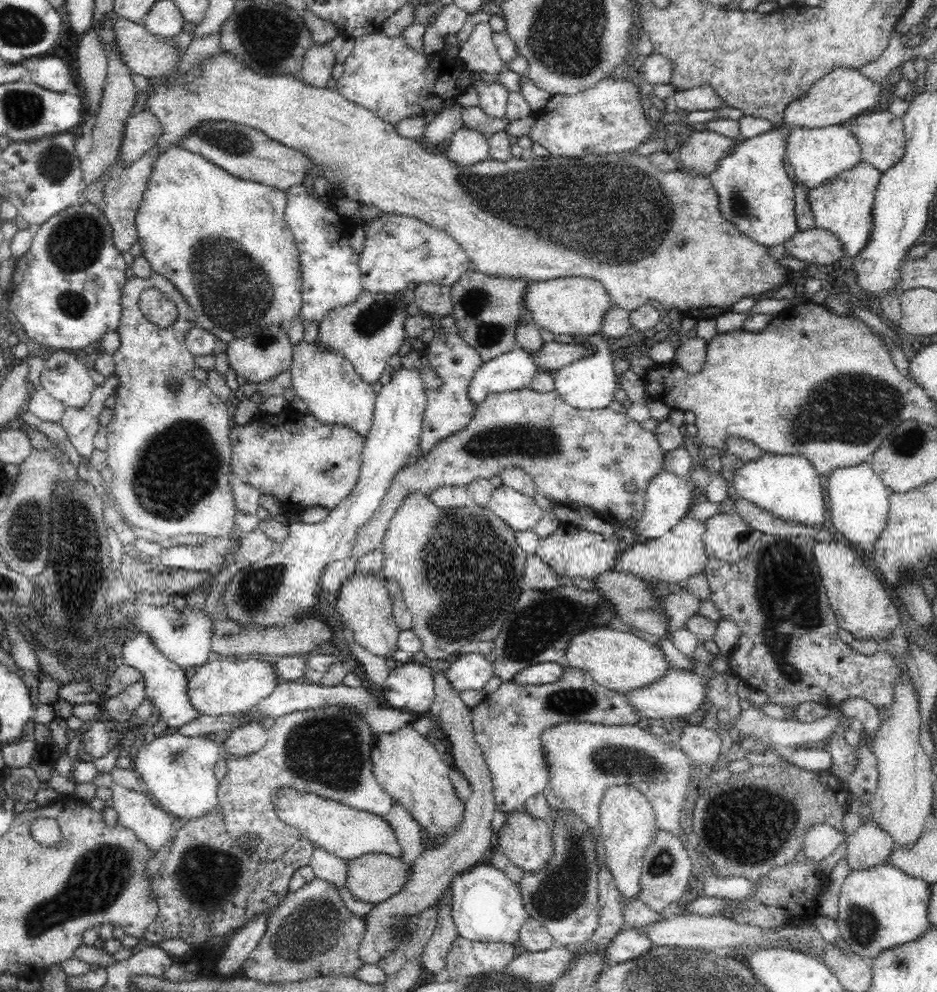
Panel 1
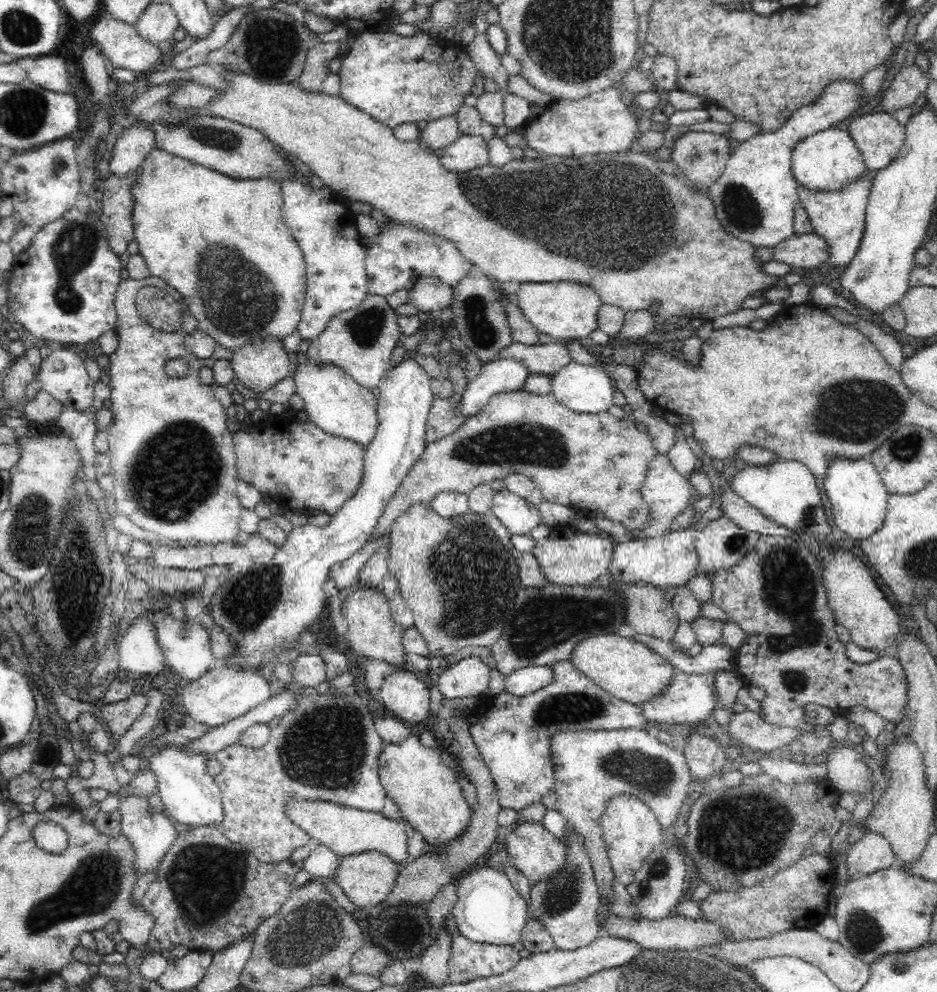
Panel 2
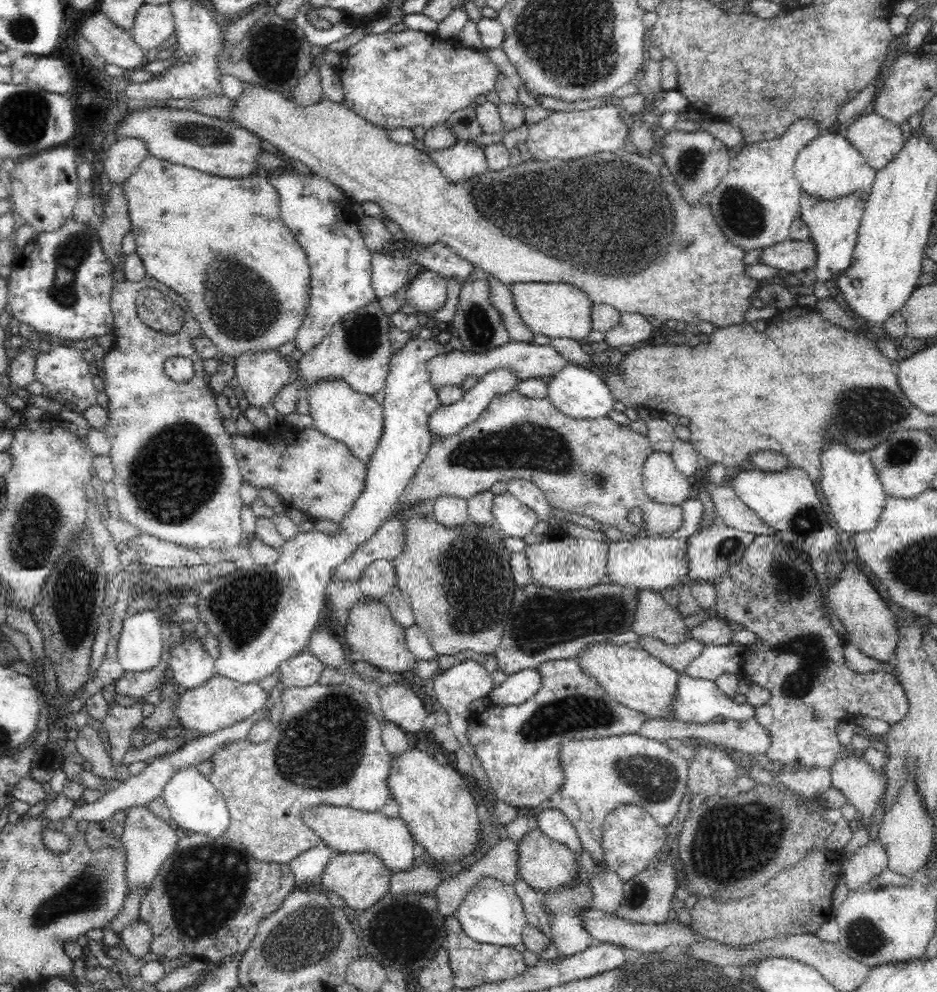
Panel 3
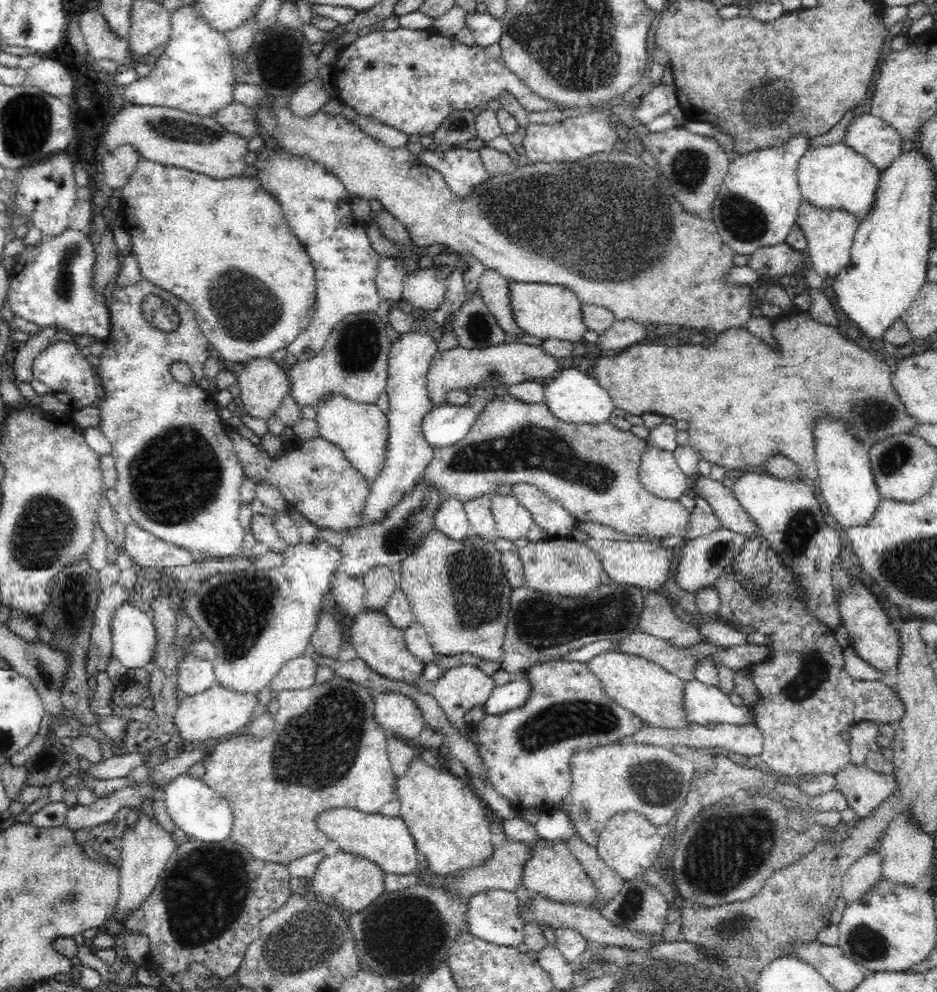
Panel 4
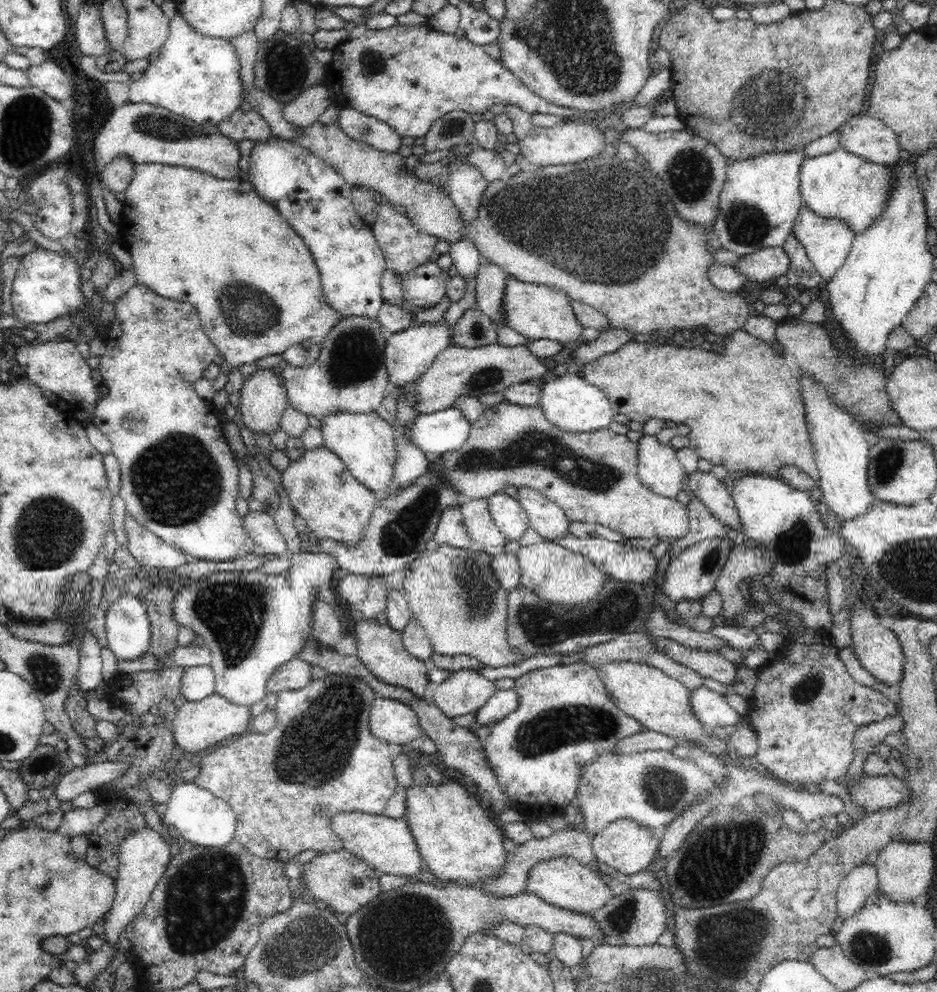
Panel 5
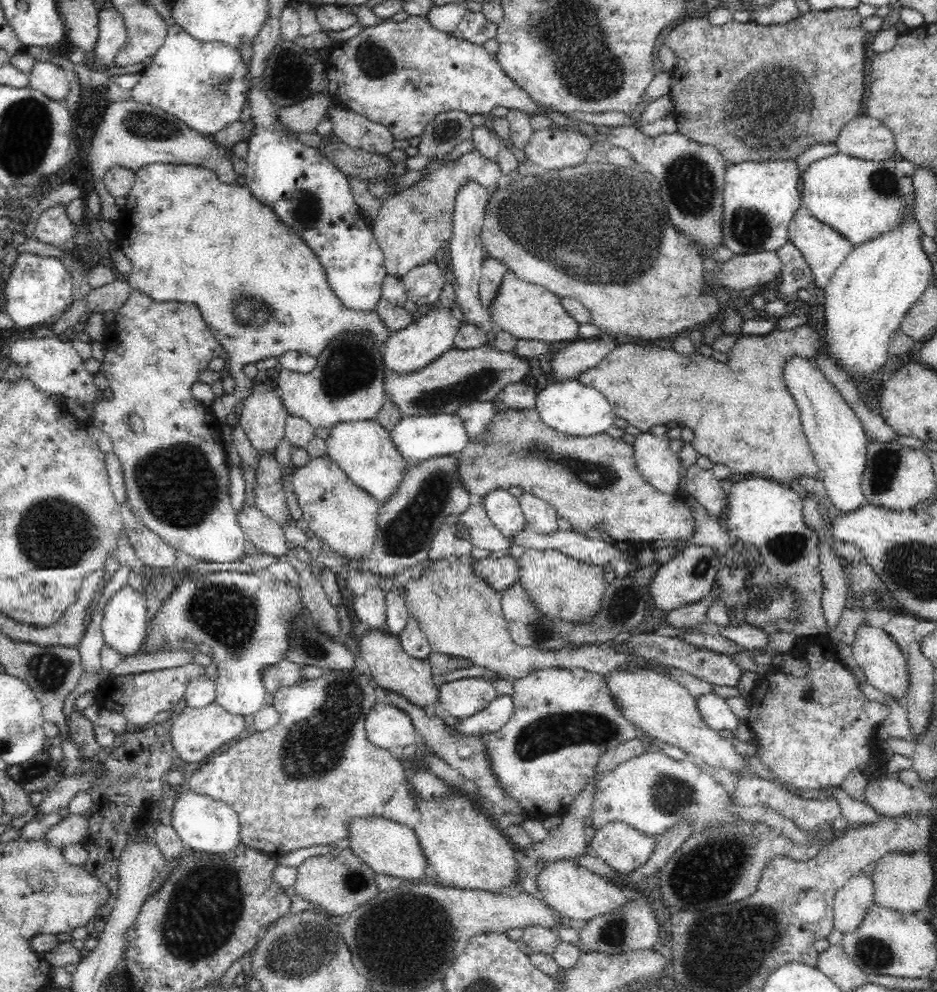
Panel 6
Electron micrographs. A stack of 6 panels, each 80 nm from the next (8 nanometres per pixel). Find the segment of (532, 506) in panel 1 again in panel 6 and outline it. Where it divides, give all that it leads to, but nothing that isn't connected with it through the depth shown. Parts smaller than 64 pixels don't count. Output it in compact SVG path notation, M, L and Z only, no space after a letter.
M496 488L487 492L481 501L488 519L506 539L522 531L525 526L524 514L518 499L507 490Z

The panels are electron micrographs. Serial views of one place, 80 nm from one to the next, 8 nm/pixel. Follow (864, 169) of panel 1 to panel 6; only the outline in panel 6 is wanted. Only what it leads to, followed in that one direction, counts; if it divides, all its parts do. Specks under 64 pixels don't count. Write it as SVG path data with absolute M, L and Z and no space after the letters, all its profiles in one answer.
M800 206L794 210L789 224L788 240L800 251L804 261L812 270L812 285L818 288L825 288L830 282L836 269L846 260L846 257L852 252L852 245L848 239L844 239L838 232L816 220L810 213Z

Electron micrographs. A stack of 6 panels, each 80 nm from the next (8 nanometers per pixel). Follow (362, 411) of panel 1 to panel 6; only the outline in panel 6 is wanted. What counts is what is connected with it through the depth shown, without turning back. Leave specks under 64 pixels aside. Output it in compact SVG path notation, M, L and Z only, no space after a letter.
M376 419L340 423L329 431L330 438L325 442L327 456L338 464L356 486L374 497L378 506L386 504L398 490L408 468L402 455L396 451L390 433Z

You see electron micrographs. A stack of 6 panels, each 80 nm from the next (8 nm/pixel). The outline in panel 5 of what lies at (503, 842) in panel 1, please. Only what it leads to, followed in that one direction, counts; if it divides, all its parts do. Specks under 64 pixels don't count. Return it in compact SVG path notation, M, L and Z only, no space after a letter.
M569 856L535 864L527 876L526 891L539 896L549 905L582 915L604 908L618 894L618 888L607 885L598 872Z

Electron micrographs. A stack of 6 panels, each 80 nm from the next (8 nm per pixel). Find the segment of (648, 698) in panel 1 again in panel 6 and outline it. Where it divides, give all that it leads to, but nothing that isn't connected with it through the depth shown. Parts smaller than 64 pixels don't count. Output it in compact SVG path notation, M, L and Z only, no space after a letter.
M716 693L705 694L697 698L697 707L703 721L715 731L729 730L733 738L737 738L739 724L742 720L738 719L724 697Z

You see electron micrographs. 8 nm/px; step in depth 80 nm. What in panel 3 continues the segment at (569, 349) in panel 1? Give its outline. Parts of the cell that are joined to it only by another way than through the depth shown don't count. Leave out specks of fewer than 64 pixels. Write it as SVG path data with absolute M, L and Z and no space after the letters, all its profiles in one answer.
M508 341L502 346L490 348L488 352L470 352L466 349L452 349L450 352L440 352L431 358L427 364L429 381L434 392L447 386L460 387L466 378L481 379L485 374L496 369L510 369L514 379L524 382L528 379L549 379L569 363L550 345L536 345L534 343Z

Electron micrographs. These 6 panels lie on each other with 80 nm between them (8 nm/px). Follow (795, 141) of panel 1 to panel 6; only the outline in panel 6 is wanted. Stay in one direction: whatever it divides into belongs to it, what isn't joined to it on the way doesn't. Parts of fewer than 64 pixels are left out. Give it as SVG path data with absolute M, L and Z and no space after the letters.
M838 152L810 164L800 184L802 206L816 220L822 221L838 232L838 235L848 239L852 249L858 248L858 245L866 241L871 241L878 235L890 232L904 221L914 219L916 195L913 183L917 168L908 160L888 159L878 162L866 161Z

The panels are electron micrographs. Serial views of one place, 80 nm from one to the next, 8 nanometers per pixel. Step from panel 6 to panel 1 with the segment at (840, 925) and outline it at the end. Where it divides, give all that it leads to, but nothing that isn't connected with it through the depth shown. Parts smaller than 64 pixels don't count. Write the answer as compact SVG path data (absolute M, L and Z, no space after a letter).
M876 823L857 824L848 839L847 861L850 871L885 865L894 849L894 839Z

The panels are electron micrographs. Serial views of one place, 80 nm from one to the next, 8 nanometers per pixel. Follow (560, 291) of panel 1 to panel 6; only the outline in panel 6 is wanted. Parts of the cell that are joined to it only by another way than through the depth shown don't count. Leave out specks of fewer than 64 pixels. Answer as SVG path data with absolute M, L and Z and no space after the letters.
M507 269L488 310L497 330L508 332L516 339L537 340L549 344L564 340L575 341L579 322L566 313L558 298L559 296L547 288L520 280Z

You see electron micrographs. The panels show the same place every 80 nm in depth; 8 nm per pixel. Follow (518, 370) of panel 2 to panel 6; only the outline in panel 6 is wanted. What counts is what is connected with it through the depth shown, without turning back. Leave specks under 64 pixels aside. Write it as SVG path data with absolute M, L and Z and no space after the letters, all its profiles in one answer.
M457 414L401 417L389 433L396 451L402 455L408 466L417 465L434 456L457 455L468 443L464 423Z

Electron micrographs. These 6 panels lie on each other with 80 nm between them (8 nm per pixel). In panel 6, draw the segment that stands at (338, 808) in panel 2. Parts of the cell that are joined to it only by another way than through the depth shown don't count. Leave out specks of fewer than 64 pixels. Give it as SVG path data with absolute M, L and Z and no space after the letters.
M371 816L352 819L347 838L349 838L349 847L354 851L354 854L368 864L376 875L392 875L404 880L404 882L407 880L414 882L426 880L427 860L414 829L388 820L384 816Z

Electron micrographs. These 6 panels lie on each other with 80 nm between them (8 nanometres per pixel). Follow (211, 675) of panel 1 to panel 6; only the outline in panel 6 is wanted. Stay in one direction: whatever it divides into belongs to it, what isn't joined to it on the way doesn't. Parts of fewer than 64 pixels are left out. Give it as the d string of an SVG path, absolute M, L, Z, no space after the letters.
M217 702L199 709L187 706L172 721L169 737L177 756L186 764L204 762L212 752L216 752L220 746L224 746L229 740L240 736L240 733L245 730L244 718L224 711Z

